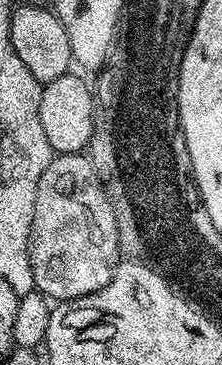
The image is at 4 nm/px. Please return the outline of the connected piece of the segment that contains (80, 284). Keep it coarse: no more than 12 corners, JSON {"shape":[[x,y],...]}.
{"shape":[[52,158],[27,254],[55,303],[101,291],[119,236],[89,158]]}

